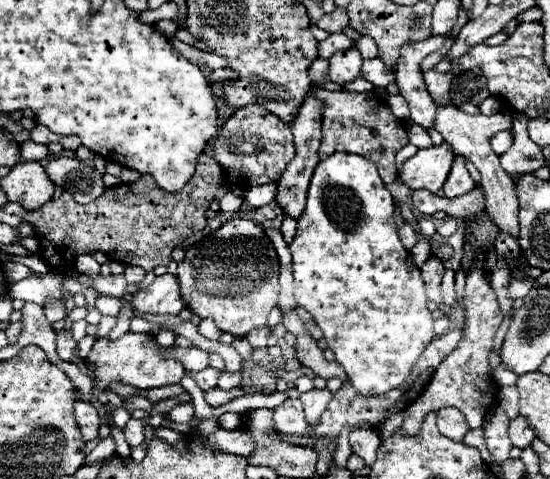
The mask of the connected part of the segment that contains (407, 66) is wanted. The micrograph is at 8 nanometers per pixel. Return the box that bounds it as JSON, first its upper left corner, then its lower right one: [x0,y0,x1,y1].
[397,36,445,130]

